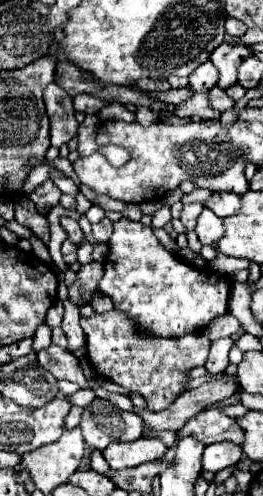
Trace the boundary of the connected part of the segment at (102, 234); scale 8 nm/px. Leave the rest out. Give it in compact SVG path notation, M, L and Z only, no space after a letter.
M103 218L101 222L93 224L93 236L99 240L99 242L107 242L109 236L111 236L111 228L113 228L113 222L109 218Z

